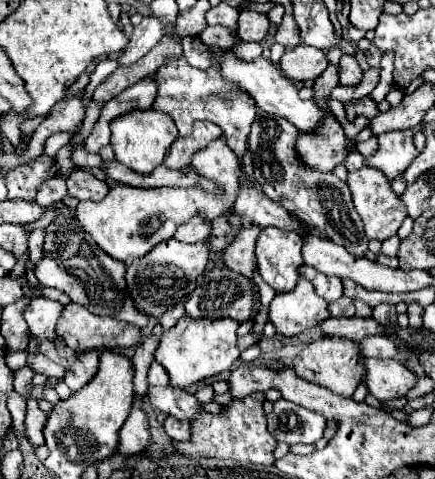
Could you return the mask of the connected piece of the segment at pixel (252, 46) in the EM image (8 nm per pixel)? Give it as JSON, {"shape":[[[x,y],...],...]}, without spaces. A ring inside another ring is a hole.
{"shape":[[[237,41],[237,43],[231,47],[231,51],[235,51],[235,55],[239,55],[241,59],[251,61],[251,59],[259,57],[263,49],[261,49],[261,45],[257,45],[257,43],[243,43],[243,41]]]}

